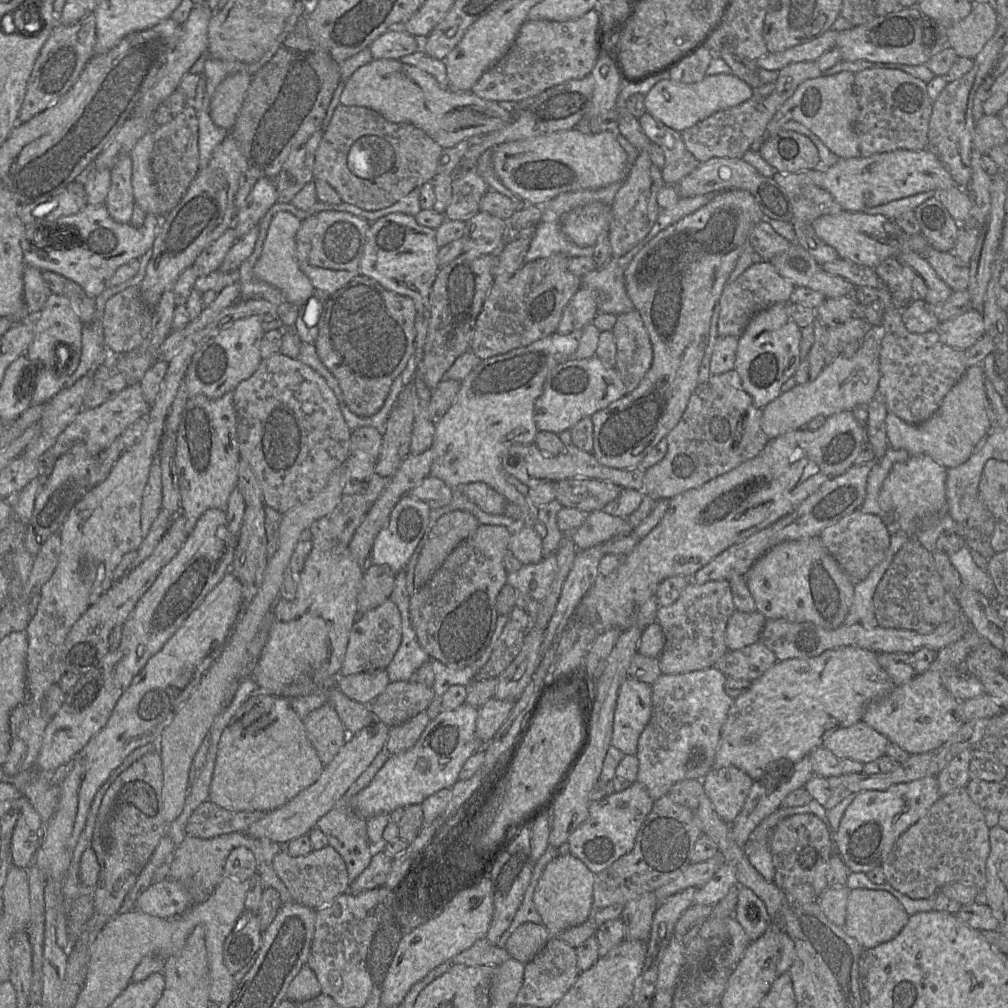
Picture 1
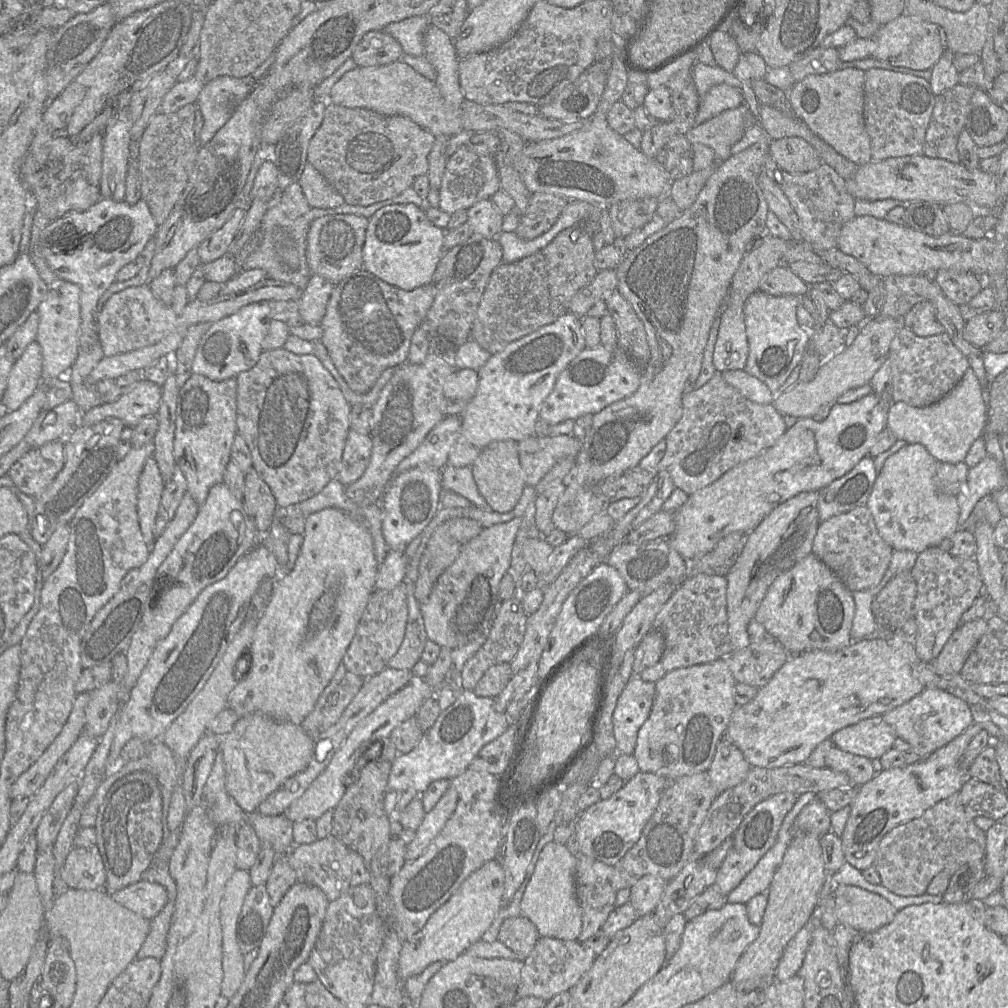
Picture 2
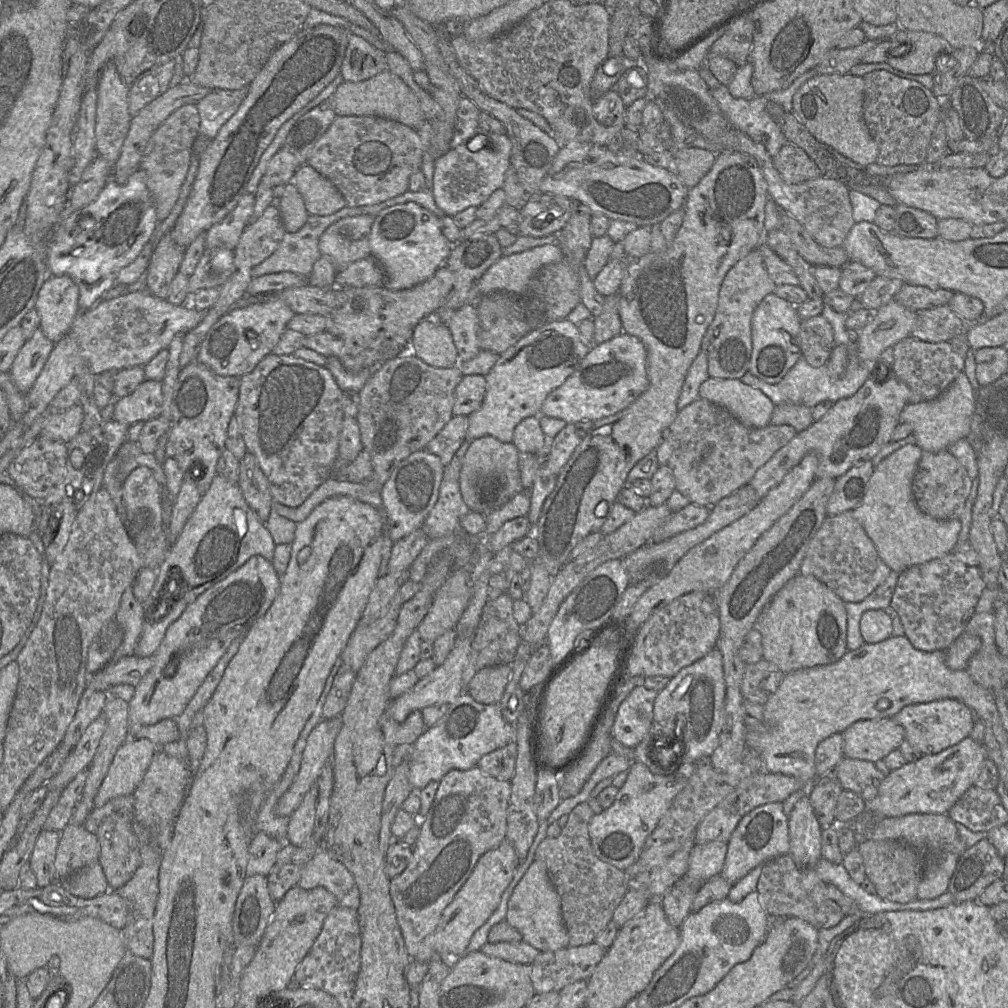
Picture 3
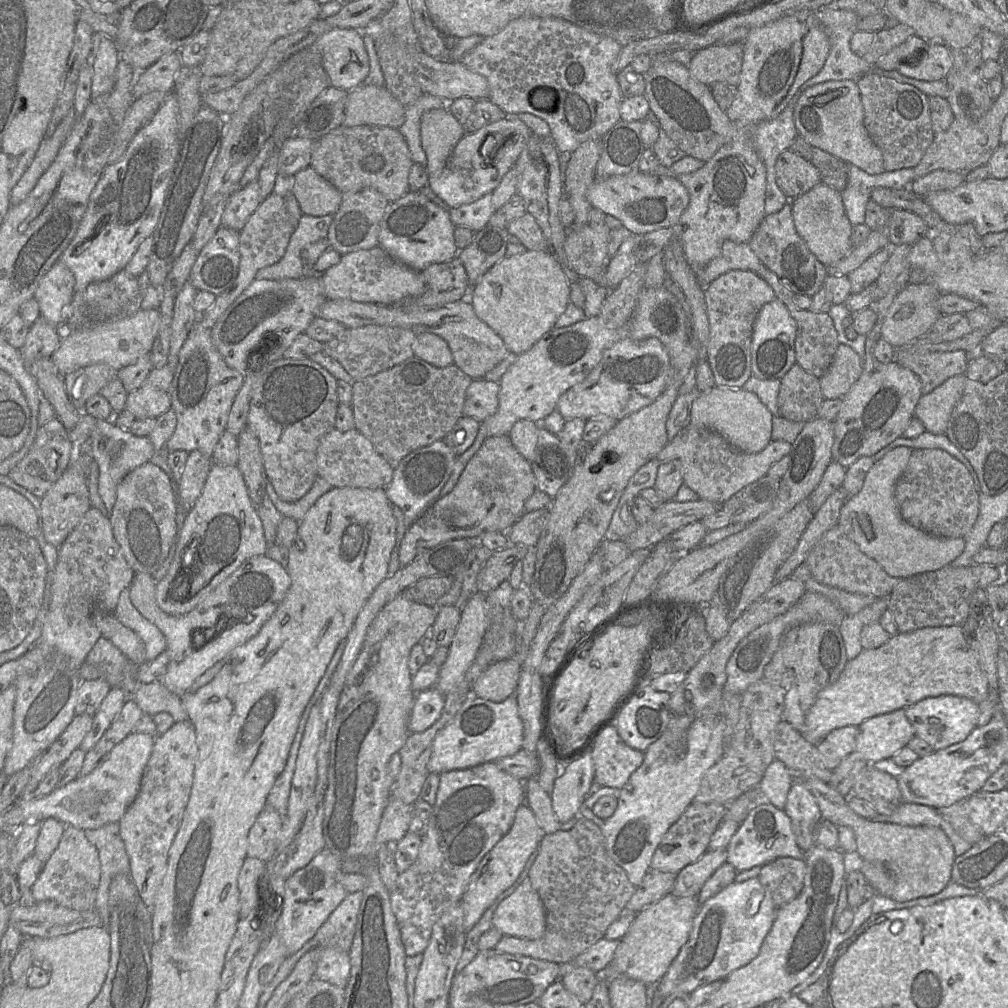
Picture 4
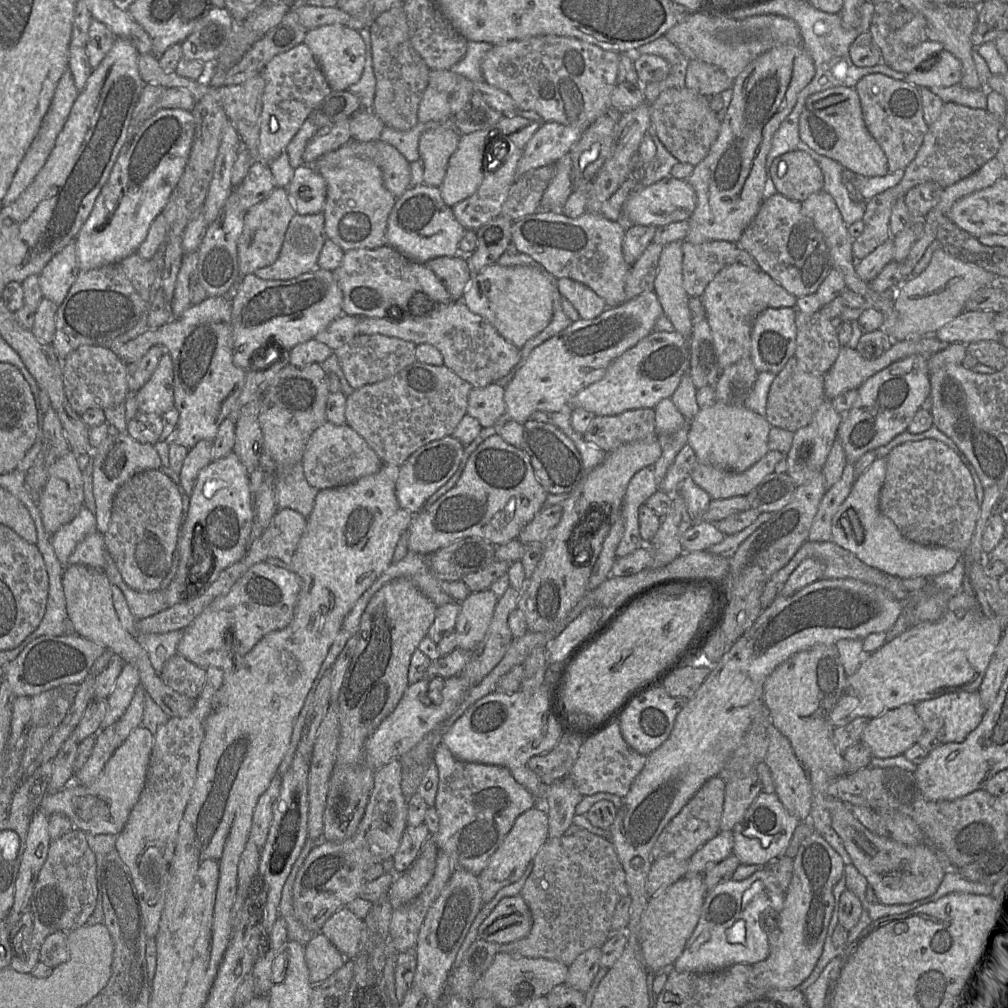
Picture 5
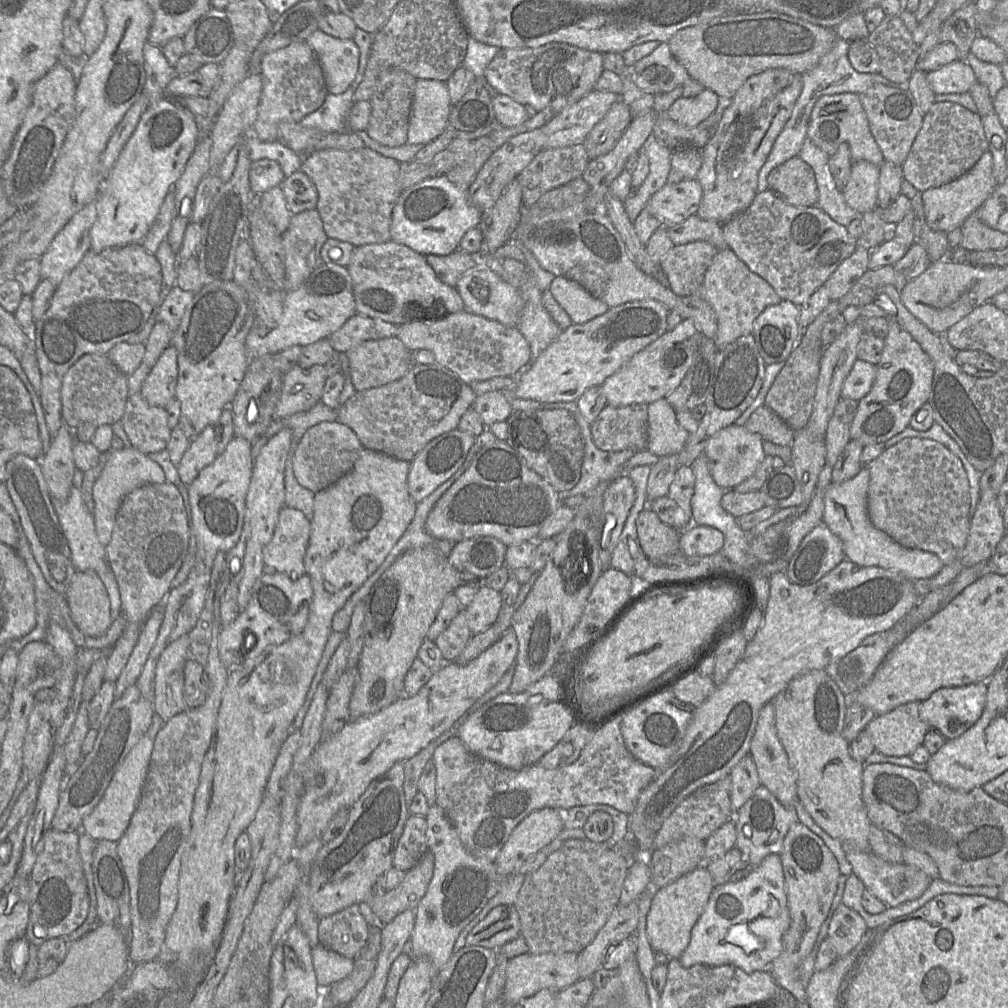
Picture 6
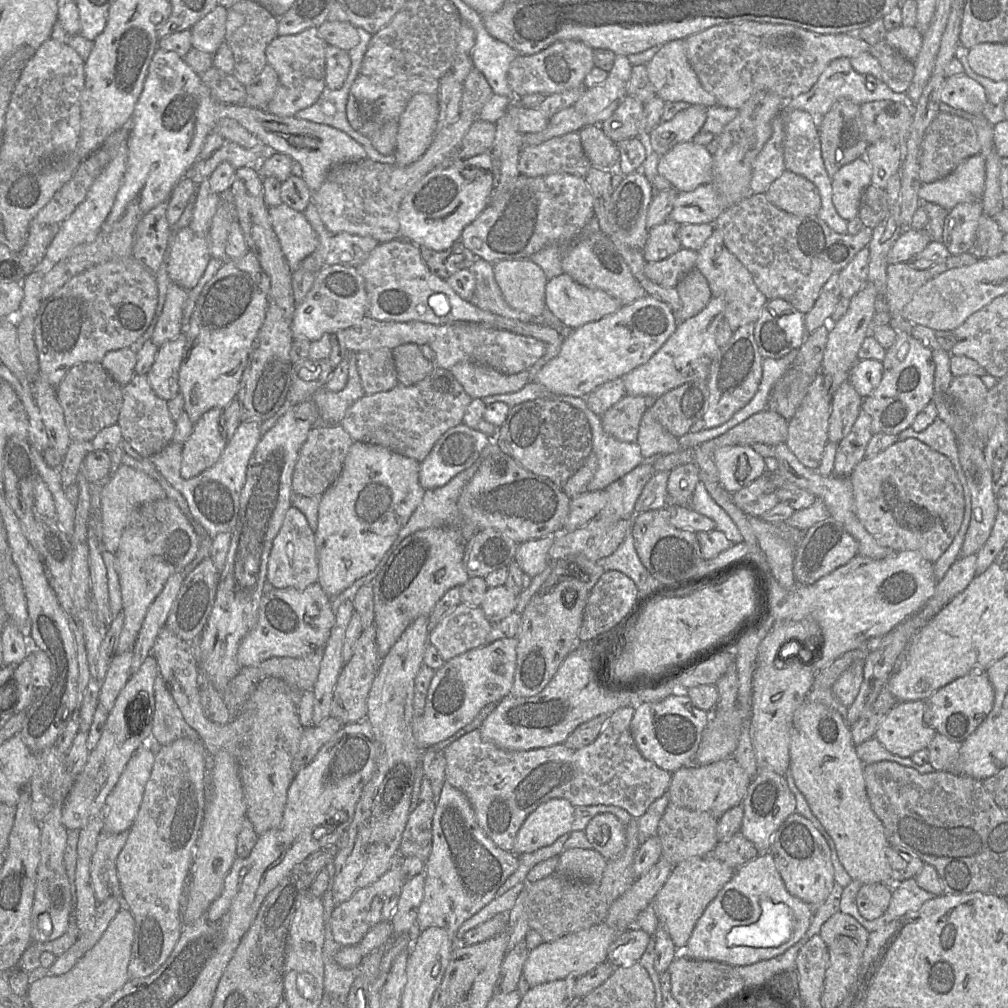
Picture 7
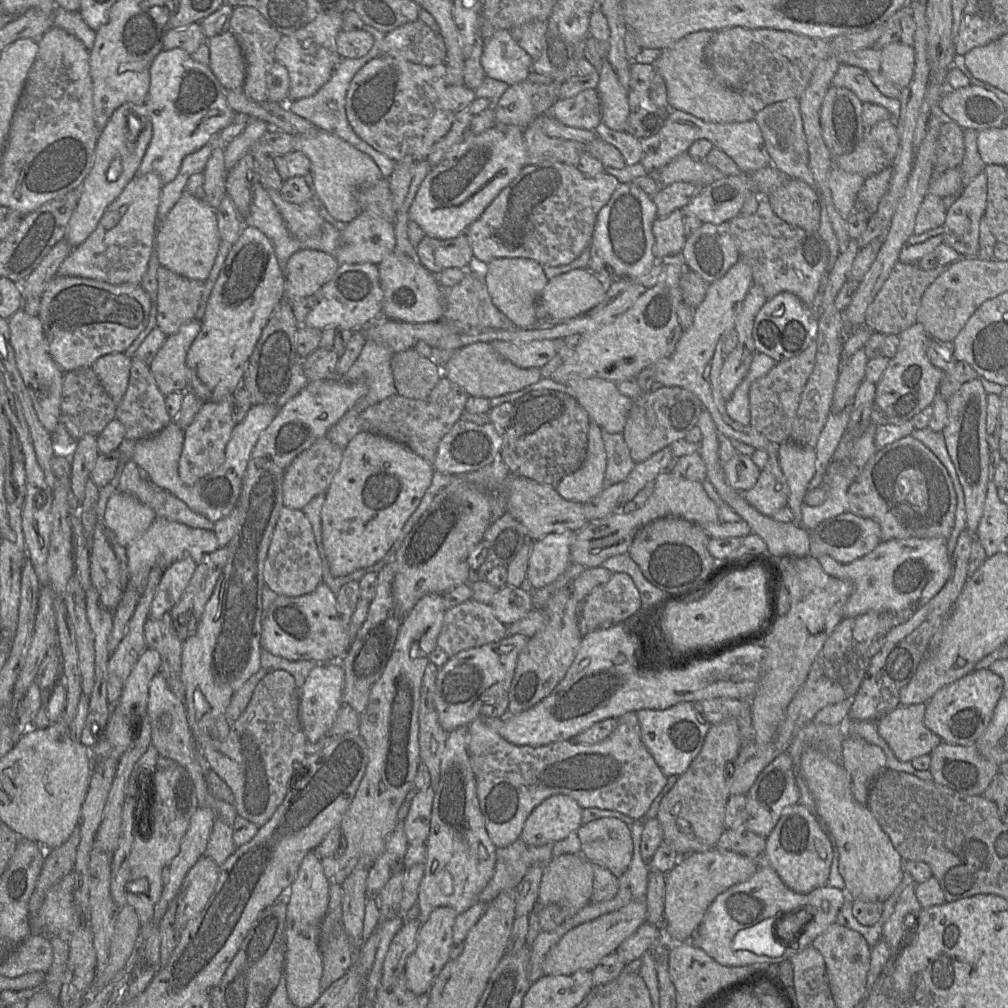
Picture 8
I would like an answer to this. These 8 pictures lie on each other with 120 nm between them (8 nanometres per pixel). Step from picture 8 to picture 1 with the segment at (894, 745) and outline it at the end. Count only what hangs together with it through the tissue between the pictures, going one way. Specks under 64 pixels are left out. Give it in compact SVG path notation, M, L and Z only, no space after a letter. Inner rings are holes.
M863 721L833 731L822 746L840 758L863 764L877 761L885 755L889 740Z

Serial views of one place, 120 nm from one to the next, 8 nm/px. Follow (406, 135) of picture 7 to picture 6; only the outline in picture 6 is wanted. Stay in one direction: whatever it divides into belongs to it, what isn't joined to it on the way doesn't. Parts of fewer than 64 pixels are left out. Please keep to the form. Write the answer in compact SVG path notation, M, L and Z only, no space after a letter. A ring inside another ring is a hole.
M417 79L406 143L425 145L437 138L448 126L451 109L445 82Z

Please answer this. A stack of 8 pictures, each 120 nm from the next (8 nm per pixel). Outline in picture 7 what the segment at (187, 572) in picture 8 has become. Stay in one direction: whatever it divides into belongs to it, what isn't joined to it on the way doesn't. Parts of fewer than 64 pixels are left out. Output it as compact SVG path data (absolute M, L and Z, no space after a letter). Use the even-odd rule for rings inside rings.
M182 571L172 574L167 579L161 592L150 605L137 640L132 648L132 673L136 671L144 660L151 654L154 642L160 630L165 627L169 612L185 577L186 576Z

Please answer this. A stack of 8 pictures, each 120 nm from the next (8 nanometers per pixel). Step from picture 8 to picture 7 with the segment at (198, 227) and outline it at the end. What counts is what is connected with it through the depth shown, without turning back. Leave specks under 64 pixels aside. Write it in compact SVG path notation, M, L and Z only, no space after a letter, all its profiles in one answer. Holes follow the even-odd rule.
M189 226L176 230L167 251L171 282L189 290L196 286L211 259L206 235L195 234Z

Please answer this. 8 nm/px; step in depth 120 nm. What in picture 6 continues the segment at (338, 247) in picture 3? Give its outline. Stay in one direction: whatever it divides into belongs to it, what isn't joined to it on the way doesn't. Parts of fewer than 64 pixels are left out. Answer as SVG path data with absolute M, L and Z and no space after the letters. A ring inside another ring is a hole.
M363 147L353 150L322 149L302 156L301 170L310 178L318 192L316 208L328 238L355 246L386 242L391 239L392 210L403 189L400 186L400 162Z

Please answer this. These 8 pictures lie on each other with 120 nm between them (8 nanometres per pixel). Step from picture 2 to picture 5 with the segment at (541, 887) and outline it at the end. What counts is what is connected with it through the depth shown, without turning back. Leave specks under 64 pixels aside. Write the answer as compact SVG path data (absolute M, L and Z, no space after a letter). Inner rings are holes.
M521 894L499 901L478 929L478 939L499 945L526 937L532 928L532 914Z

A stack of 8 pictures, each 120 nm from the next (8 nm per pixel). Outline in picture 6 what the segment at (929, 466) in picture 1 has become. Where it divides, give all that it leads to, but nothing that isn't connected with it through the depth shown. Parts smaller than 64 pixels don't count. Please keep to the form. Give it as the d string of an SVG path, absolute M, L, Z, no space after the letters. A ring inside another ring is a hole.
M862 466L853 478L842 483L831 483L824 492L823 521L841 540L846 559L859 566L893 570L911 580L935 576L944 564L934 553L906 548L871 524L867 510L869 480L869 469Z

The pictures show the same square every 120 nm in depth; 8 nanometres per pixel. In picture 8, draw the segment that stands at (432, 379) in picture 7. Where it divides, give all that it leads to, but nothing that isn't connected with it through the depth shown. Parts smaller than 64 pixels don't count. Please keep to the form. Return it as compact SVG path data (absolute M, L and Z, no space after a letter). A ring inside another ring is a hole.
M443 375L424 400L410 399L396 393L366 408L360 416L362 431L396 440L432 464L440 441L461 419L468 398L462 387Z

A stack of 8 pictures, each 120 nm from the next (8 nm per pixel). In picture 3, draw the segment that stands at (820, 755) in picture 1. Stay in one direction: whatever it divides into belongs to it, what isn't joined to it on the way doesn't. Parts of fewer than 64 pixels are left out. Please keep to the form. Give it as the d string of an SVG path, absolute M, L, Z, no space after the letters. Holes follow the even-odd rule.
M843 757L834 768L833 775L843 789L858 794L865 802L876 797L886 777L873 762L849 757Z

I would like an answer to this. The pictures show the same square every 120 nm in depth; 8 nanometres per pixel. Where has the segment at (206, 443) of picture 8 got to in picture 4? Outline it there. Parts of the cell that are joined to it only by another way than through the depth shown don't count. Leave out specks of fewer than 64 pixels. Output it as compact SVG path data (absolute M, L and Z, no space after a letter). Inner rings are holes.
M193 450L188 454L179 481L179 501L187 513L201 495L213 465L212 458L205 456L199 450Z

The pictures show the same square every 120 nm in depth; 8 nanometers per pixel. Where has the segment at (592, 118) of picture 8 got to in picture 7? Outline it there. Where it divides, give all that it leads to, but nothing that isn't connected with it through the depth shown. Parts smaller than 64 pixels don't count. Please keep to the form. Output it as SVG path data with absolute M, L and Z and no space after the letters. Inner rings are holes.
M570 106L552 116L544 130L523 134L523 147L536 146L554 137L579 132L587 125L586 118L574 106Z

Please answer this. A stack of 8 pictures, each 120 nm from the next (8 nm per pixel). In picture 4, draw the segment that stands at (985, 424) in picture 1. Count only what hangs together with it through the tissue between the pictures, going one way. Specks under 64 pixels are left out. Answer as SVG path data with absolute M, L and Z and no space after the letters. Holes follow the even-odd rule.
M955 375L918 400L914 416L929 433L944 434L951 413L962 397L966 375Z

